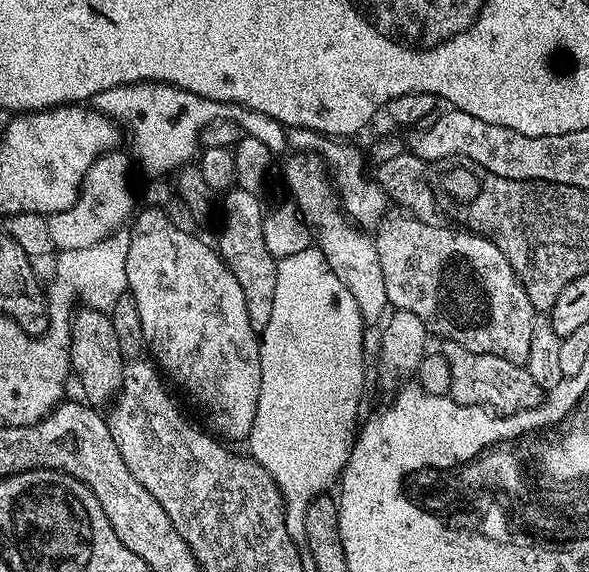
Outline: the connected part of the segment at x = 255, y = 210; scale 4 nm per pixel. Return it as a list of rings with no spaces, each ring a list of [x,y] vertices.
[[[233,187],[223,194],[224,230],[220,233],[218,252],[228,269],[238,279],[238,287],[246,295],[246,311],[250,315],[250,327],[264,330],[270,323],[270,311],[274,311],[274,283],[276,282],[277,258],[266,251],[266,239],[262,239],[262,223],[265,206],[260,206],[260,197],[239,187]]]

